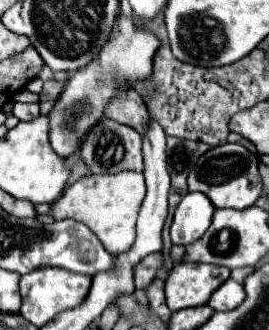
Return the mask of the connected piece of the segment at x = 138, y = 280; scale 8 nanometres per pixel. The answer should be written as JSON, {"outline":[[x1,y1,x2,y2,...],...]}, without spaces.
{"outline":[[150,253,146,255,136,267,134,267,134,283,136,289,146,289,152,281,152,277,156,275,156,271,162,265,162,255,160,253]]}

